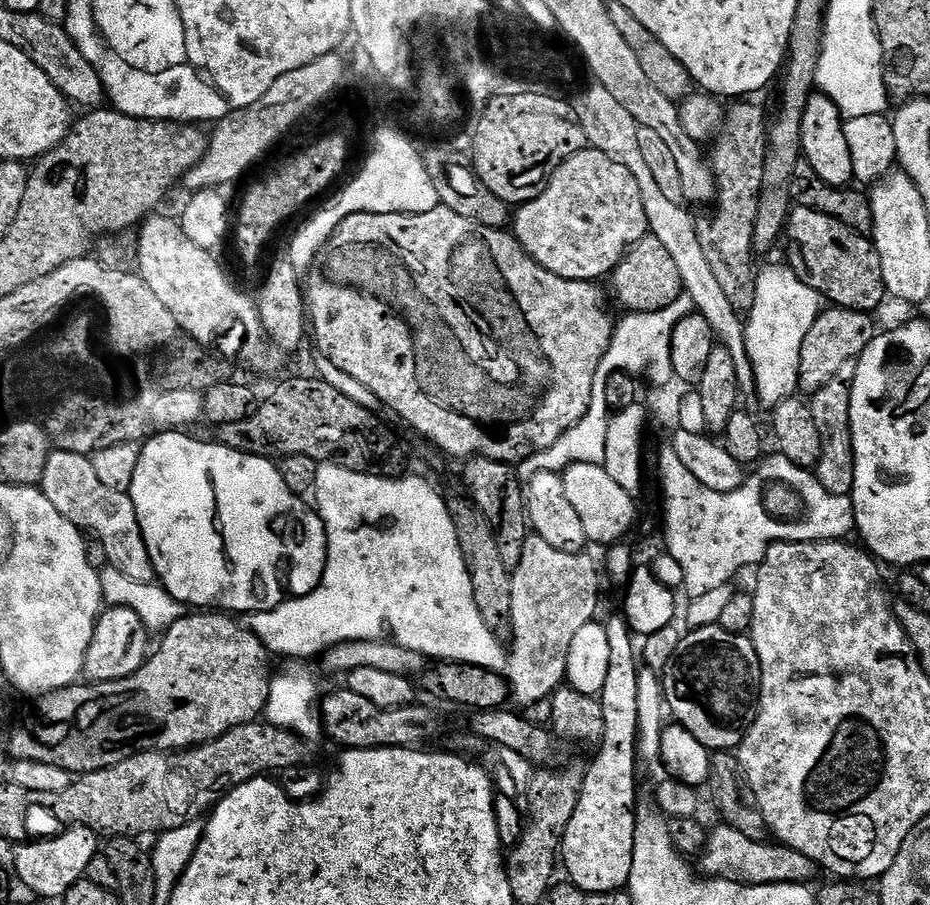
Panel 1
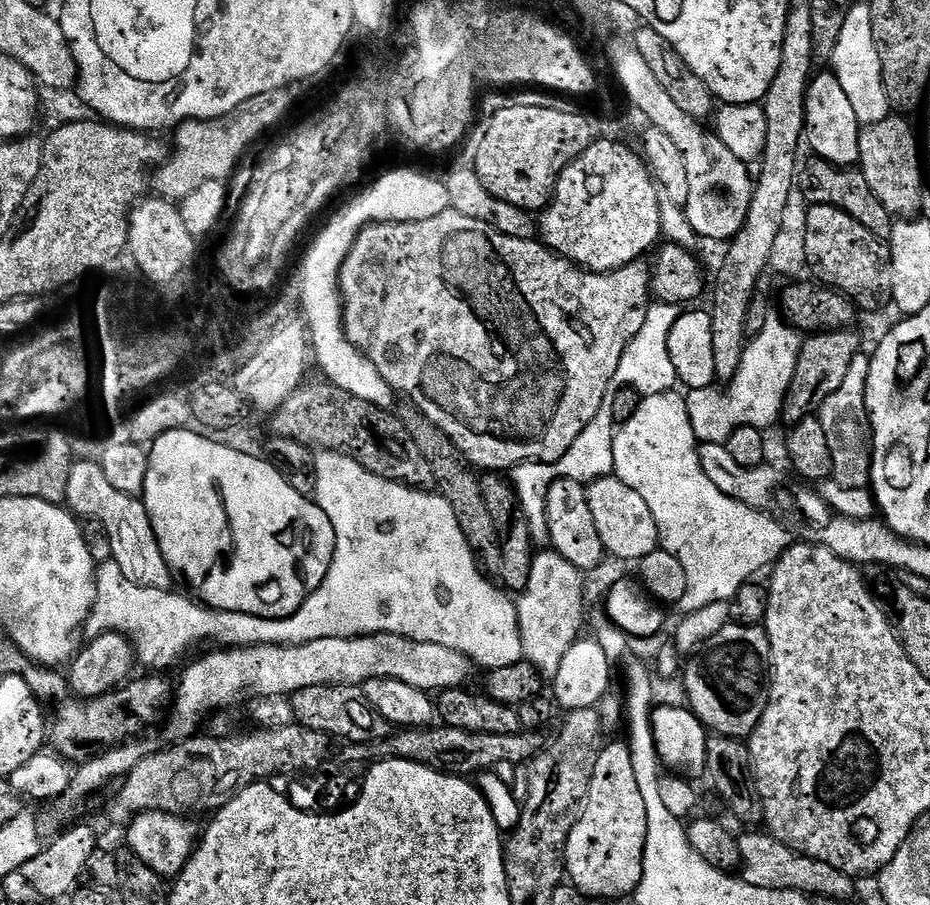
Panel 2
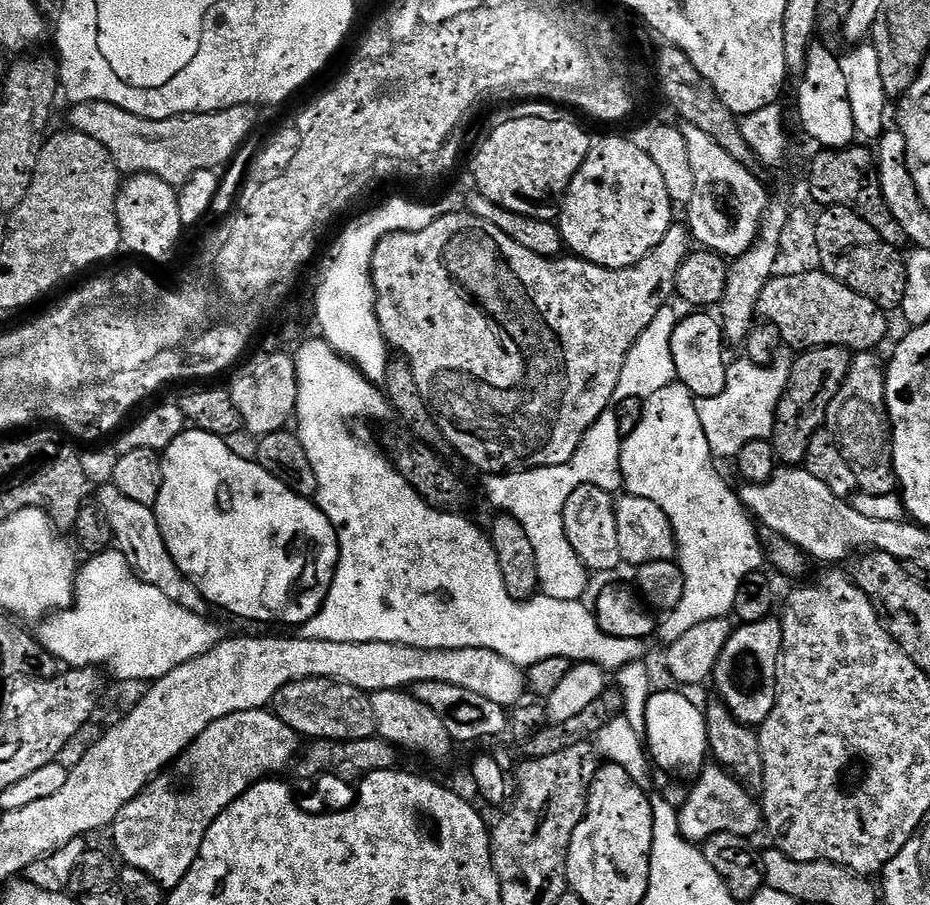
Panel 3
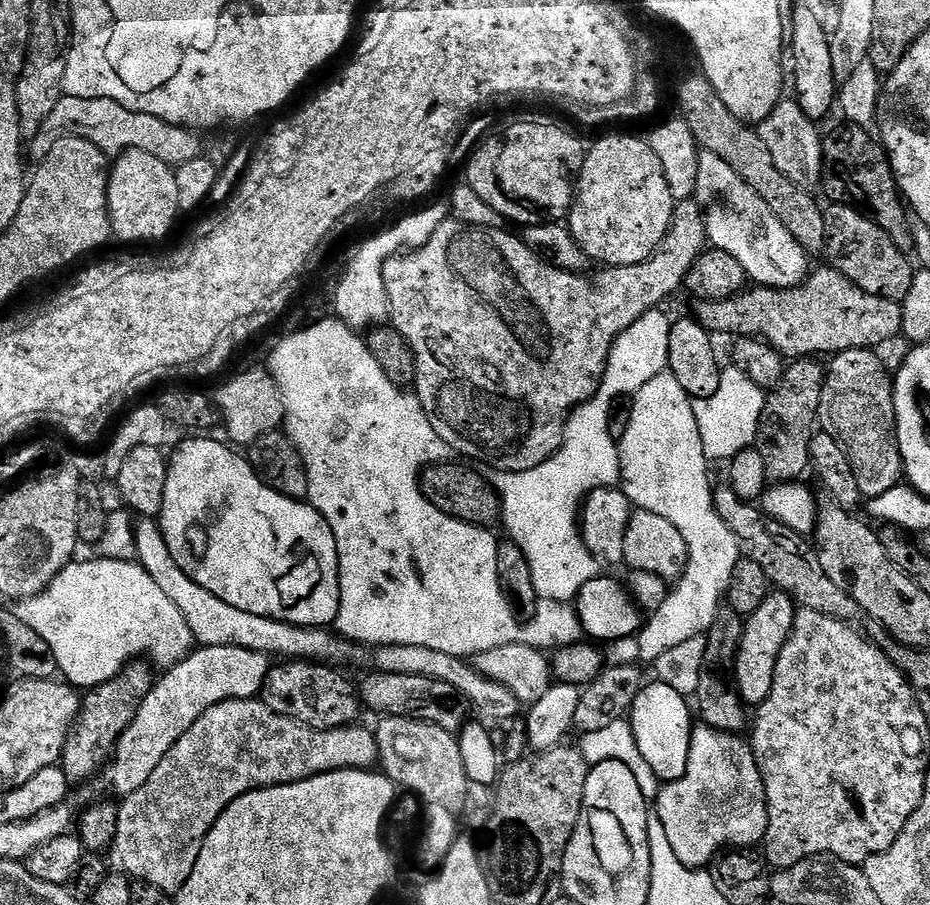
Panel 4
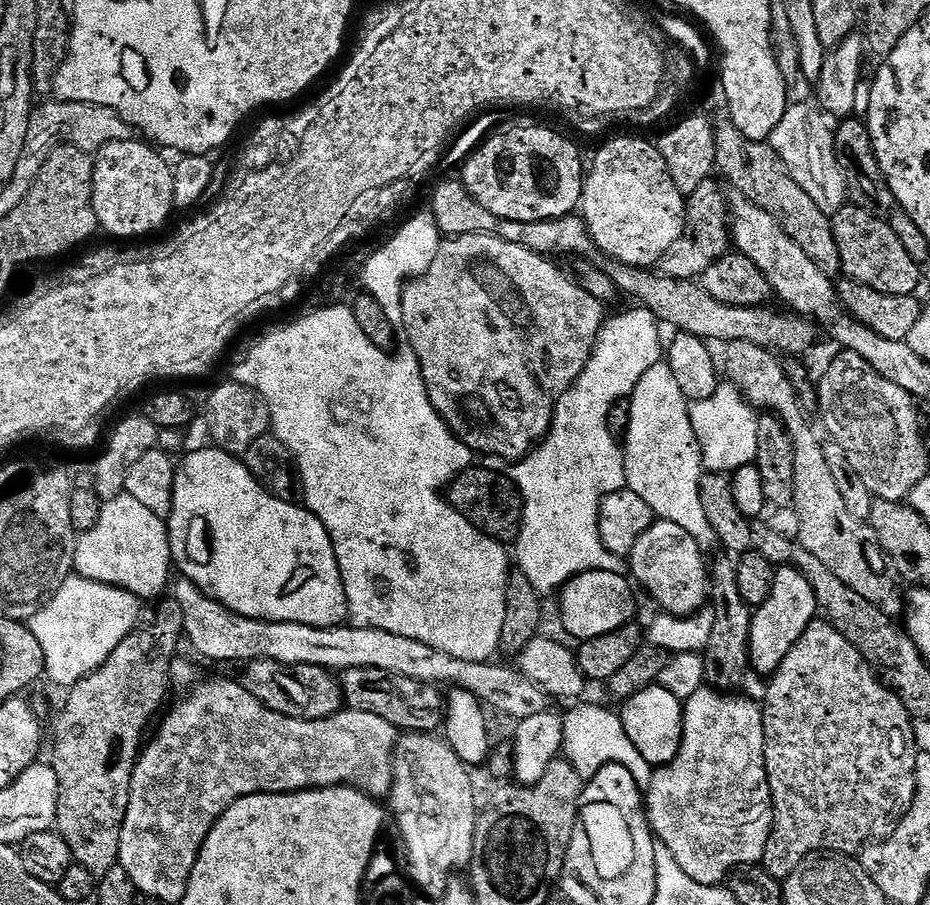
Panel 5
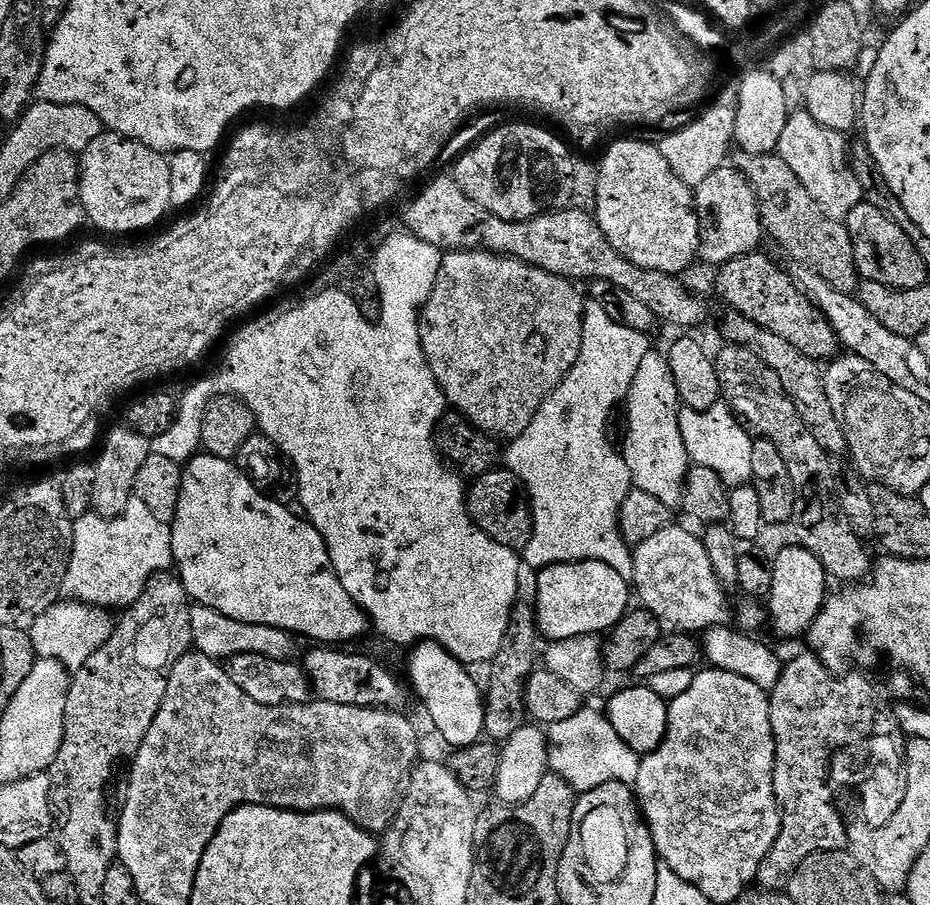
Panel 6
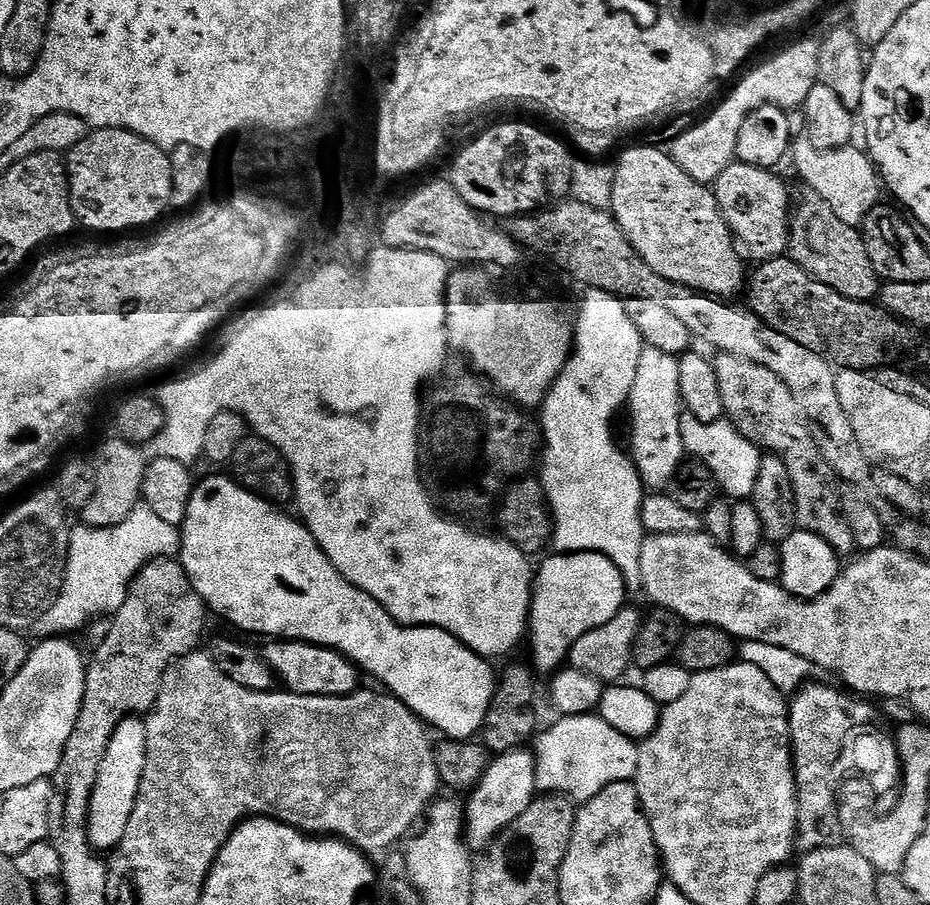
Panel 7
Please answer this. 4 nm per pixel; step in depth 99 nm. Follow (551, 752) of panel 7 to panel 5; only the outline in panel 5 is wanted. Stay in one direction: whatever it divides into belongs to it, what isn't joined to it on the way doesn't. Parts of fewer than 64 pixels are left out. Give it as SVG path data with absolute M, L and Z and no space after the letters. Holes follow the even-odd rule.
M615 711L613 713L588 712L584 720L565 719L562 756L574 766L574 770L578 770L580 776L585 778L598 774L602 766L621 764L626 766L626 770L630 770L630 774L634 774L634 782L647 786L654 771L653 765L648 764L646 758L642 758L642 754L638 754L634 742L630 742L619 715Z

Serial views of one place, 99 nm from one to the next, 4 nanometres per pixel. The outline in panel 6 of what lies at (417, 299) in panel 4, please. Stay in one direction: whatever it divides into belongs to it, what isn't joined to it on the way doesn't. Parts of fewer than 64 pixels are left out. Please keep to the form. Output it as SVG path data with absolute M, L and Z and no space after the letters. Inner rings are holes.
M725 166L714 170L699 186L694 189L696 197L695 214L700 220L700 254L699 259L708 264L719 266L739 256L745 256L761 247L760 239L765 239L764 224L760 221L760 203L752 183L734 166ZM446 252L443 253L438 278L434 282L434 290L430 298L420 309L420 322L418 325L418 338L422 342L422 350L438 386L444 392L445 401L452 404L461 412L463 419L472 427L477 428L493 438L508 436L515 438L521 436L530 426L530 422L542 406L544 399L558 387L570 374L574 362L578 362L578 354L582 350L582 330L584 329L585 297L580 297L580 292L575 283L563 280L561 276L550 274L546 270L538 270L538 266L530 266L521 260L509 256L496 256L492 252Z

